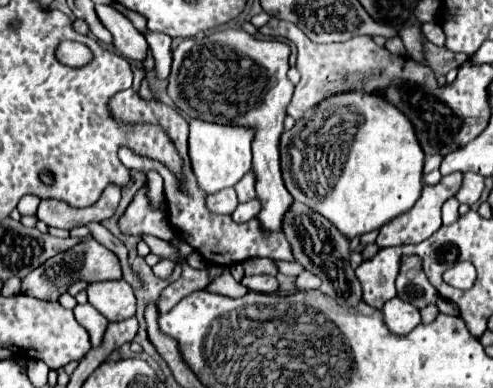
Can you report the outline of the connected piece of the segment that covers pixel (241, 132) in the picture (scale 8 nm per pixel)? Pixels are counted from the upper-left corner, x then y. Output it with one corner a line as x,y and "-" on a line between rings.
191,120
189,126
189,156
193,172
197,176
199,186
207,194
235,186
251,170
251,142
255,138
255,132
251,128
209,124
203,120

